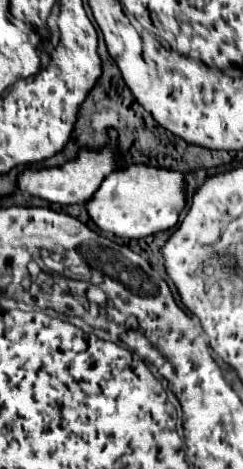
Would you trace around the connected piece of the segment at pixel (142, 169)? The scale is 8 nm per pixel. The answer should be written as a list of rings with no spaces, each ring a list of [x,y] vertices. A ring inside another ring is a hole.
[[[129,164],[123,172],[111,172],[103,180],[99,192],[95,192],[91,204],[87,204],[87,210],[103,232],[121,238],[143,238],[177,224],[177,216],[185,206],[183,186],[183,174],[179,172]]]

